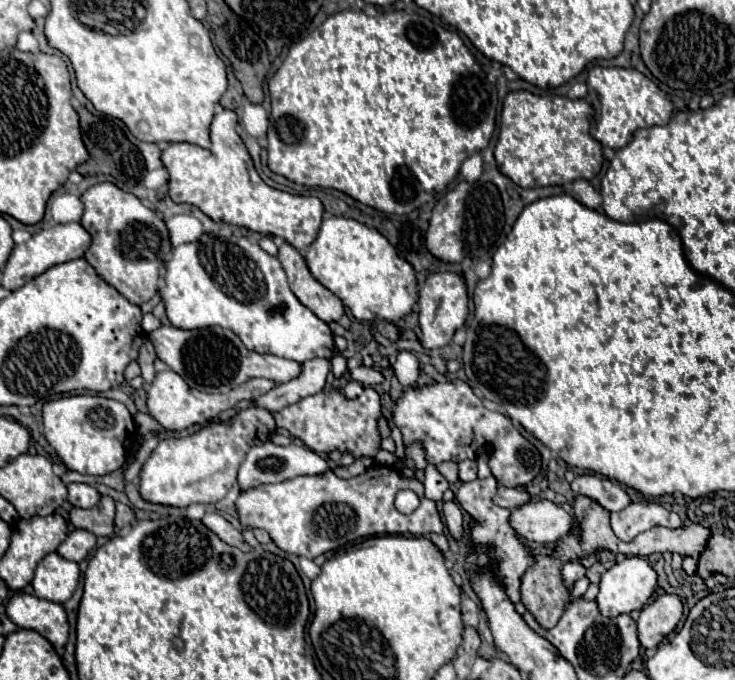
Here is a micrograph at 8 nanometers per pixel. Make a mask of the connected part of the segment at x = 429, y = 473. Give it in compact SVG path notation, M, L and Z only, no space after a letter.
M428 465L426 467L426 479L424 479L424 495L434 499L434 501L440 501L442 499L442 493L448 489L448 481L438 473L438 469L434 465Z

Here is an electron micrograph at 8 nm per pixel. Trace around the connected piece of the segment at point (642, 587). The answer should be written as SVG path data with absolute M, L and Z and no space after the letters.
M626 557L624 561L610 567L600 579L600 593L596 597L600 613L606 617L616 617L620 613L640 611L652 597L656 587L658 587L658 573L652 569L652 565L644 557Z

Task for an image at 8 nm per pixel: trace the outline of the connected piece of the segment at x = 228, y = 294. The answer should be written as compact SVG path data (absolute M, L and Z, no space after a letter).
M206 233L194 243L176 247L166 263L166 269L168 269L164 277L166 287L160 289L160 295L166 305L166 315L174 327L204 329L220 325L232 329L238 337L242 337L242 343L256 353L272 353L300 363L316 357L330 357L334 353L334 341L332 341L334 336L330 327L296 299L296 295L288 287L286 273L280 261L268 255L258 243L252 243L246 237L236 237L236 235L230 237L220 235L218 241L216 237Z

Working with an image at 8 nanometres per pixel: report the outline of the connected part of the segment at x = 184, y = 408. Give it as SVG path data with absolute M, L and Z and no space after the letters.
M160 371L160 373L156 373L156 379L148 391L148 413L168 433L182 431L194 423L206 423L206 421L214 419L218 413L222 413L224 409L230 409L232 405L236 405L242 399L256 399L256 397L268 393L272 387L274 387L274 383L268 379L252 379L252 381L246 381L244 385L238 385L230 393L200 393L198 389L188 387L186 381L178 373Z

